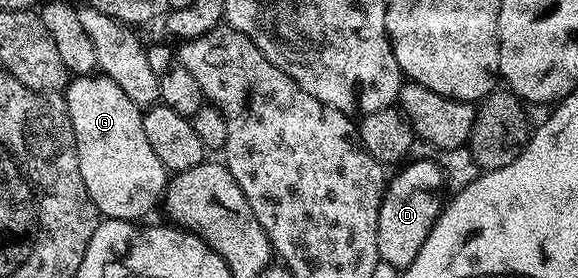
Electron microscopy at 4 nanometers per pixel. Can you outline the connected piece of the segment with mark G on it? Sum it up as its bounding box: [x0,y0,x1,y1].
[64,73,168,220]

